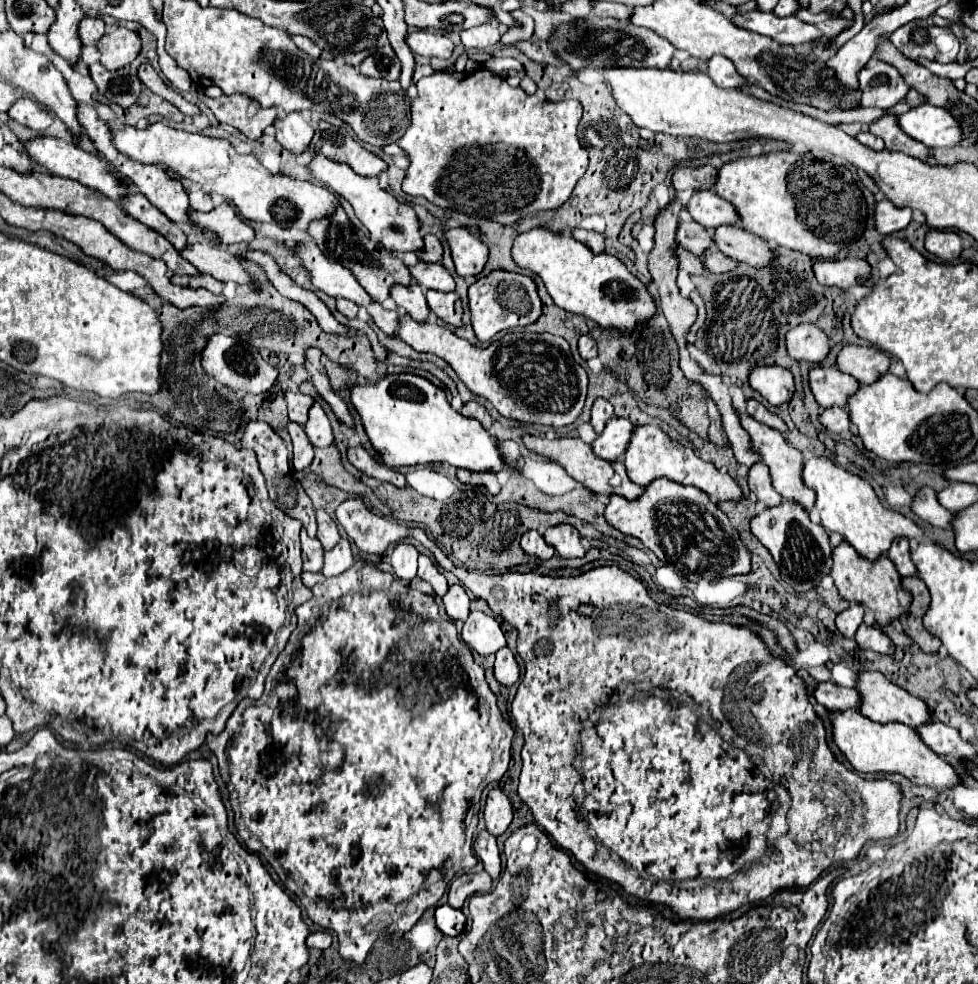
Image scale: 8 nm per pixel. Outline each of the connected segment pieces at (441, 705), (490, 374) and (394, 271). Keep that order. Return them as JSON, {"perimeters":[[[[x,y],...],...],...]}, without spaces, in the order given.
{"perimeters":[[[[358,560],[350,570],[334,578],[326,578],[320,572],[302,572],[302,580],[308,584],[314,596],[296,610],[298,626],[290,638],[292,652],[286,660],[282,658],[284,664],[280,666],[276,680],[272,680],[274,684],[266,686],[262,698],[242,712],[242,726],[236,736],[231,735],[226,739],[222,734],[212,736],[212,733],[208,733],[206,744],[218,759],[220,776],[224,782],[228,782],[230,762],[230,784],[234,784],[238,792],[238,806],[244,820],[244,823],[236,823],[242,842],[249,850],[263,855],[262,858],[278,874],[282,886],[294,898],[298,898],[300,906],[314,924],[336,932],[340,956],[344,960],[362,964],[374,940],[380,936],[380,930],[382,934],[392,934],[396,930],[408,932],[424,914],[424,910],[436,906],[454,876],[460,870],[472,868],[476,864],[472,854],[472,836],[478,822],[480,794],[486,784],[500,780],[508,770],[514,726],[503,718],[497,706],[496,694],[484,680],[484,670],[474,662],[470,648],[458,638],[456,626],[450,620],[440,618],[432,596],[422,594],[410,586],[402,586],[396,578],[392,578],[392,574],[386,574],[364,560]]],[[[408,314],[400,316],[398,336],[414,350],[432,352],[446,360],[470,392],[492,402],[492,406],[506,418],[560,428],[572,424],[582,412],[588,376],[572,358],[570,346],[564,338],[554,334],[508,332],[490,346],[478,348],[438,322],[414,322]]],[[[342,208],[334,210],[334,214],[330,218],[310,222],[308,234],[314,238],[316,246],[322,250],[322,254],[326,254],[326,258],[330,258],[330,262],[338,262],[338,264],[346,266],[348,270],[352,270],[354,278],[360,282],[360,286],[364,290],[368,290],[368,294],[376,302],[384,302],[390,296],[390,288],[394,284],[410,284],[410,272],[404,266],[404,262],[390,256],[380,244],[374,244],[364,232],[360,232],[356,226],[352,226]]]]}

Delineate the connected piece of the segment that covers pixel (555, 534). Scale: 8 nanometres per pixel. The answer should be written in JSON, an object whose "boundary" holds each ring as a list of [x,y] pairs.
{"boundary":[[[558,524],[546,530],[546,542],[556,548],[556,554],[562,558],[582,558],[586,550],[580,544],[580,534],[570,524]]]}

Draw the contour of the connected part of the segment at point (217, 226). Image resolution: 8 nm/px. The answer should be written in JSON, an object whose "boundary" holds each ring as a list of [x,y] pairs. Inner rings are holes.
{"boundary":[[[220,204],[206,214],[190,210],[190,222],[198,230],[214,230],[220,244],[248,244],[254,240],[254,230],[236,216],[230,204]]]}

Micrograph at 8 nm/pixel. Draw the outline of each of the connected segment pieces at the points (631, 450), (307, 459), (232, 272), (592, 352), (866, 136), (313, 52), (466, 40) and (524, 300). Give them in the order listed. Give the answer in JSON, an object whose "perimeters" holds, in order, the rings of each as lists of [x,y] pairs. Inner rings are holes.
{"perimeters":[[[[636,426],[634,428],[634,434],[630,438],[630,446],[626,446],[624,466],[626,466],[628,478],[638,486],[646,486],[652,480],[656,480],[660,476],[666,476],[666,478],[670,478],[678,484],[700,488],[714,502],[740,500],[742,498],[742,490],[732,480],[730,474],[722,474],[720,470],[716,470],[716,466],[712,462],[704,462],[700,456],[694,454],[692,448],[686,448],[678,442],[672,442],[658,426]]],[[[290,422],[288,424],[288,434],[290,434],[292,444],[294,444],[294,454],[292,454],[292,466],[294,466],[294,470],[308,468],[310,462],[312,462],[312,458],[314,458],[314,450],[312,450],[310,440],[304,434],[304,428],[300,424]]],[[[198,242],[180,250],[182,258],[198,268],[200,274],[210,274],[220,282],[250,284],[250,274],[244,270],[238,258],[228,252],[222,252],[220,246],[210,246],[210,242]]],[[[582,336],[580,340],[578,340],[578,350],[580,350],[580,356],[584,358],[584,360],[588,360],[588,358],[596,358],[596,340],[592,338],[592,336]]],[[[860,132],[856,138],[858,138],[860,144],[864,144],[864,146],[868,146],[872,150],[884,150],[884,140],[874,136],[874,134],[870,134],[870,132]]],[[[292,36],[292,40],[296,42],[296,46],[298,46],[302,52],[306,52],[306,54],[312,56],[312,58],[318,58],[320,52],[322,52],[310,38],[304,38],[304,36]]],[[[486,22],[482,26],[474,26],[470,30],[460,32],[460,38],[462,38],[462,44],[464,44],[466,50],[476,50],[476,48],[484,50],[488,46],[494,46],[500,40],[498,24]]],[[[492,270],[484,278],[476,280],[468,288],[468,308],[470,308],[470,324],[480,342],[488,342],[500,330],[532,324],[542,314],[542,302],[538,298],[534,280],[508,270]]]]}

